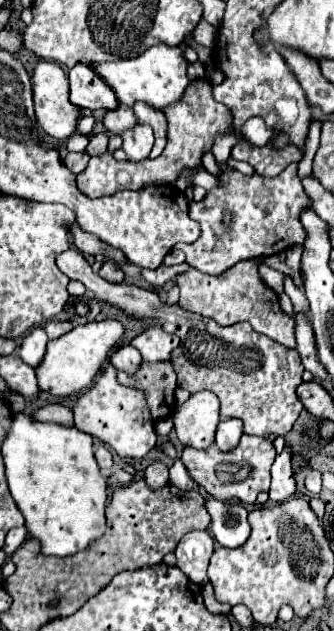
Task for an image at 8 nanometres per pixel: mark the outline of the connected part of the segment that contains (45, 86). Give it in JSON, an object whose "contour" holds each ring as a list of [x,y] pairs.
{"contour":[[[40,60],[32,74],[32,96],[34,96],[34,110],[36,110],[36,124],[52,138],[66,140],[76,132],[78,126],[78,106],[74,106],[68,98],[68,78],[64,70],[50,60]]]}

